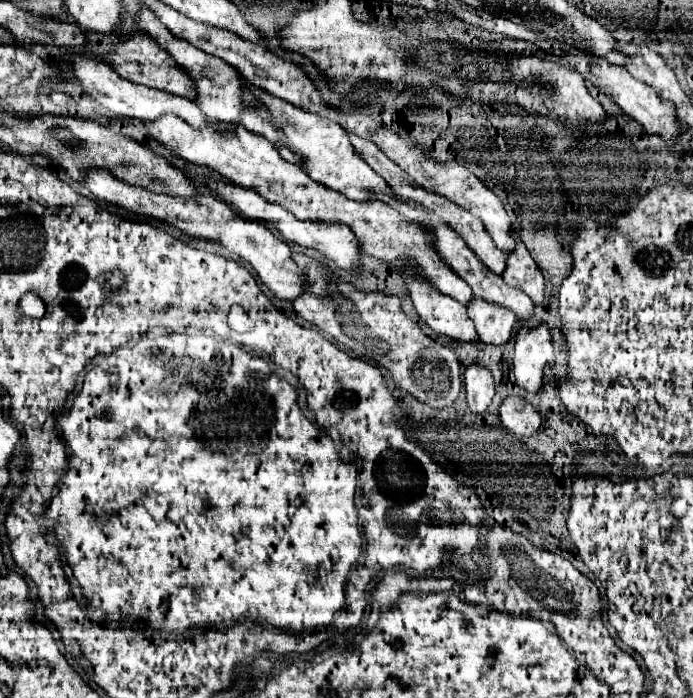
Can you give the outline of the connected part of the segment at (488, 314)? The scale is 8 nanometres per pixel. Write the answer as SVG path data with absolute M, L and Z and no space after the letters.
M474 298L468 304L468 316L474 322L480 342L502 346L512 336L512 326L516 324L514 312L502 312L500 308L490 308L490 304L482 304L482 300Z

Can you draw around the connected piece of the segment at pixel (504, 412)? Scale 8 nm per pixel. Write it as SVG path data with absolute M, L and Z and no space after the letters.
M522 398L504 400L500 406L500 418L502 418L504 428L524 438L532 436L542 424L542 416L534 410L532 404L528 404Z

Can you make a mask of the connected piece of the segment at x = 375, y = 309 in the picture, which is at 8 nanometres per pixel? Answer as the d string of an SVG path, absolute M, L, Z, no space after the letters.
M294 254L294 260L300 262L304 268L310 268L310 272L318 276L310 292L306 292L306 296L300 296L300 300L292 302L298 316L312 322L328 338L332 338L340 346L346 346L348 350L366 356L368 350L372 350L370 354L378 356L378 364L384 364L382 358L390 358L390 366L384 368L392 374L392 380L400 388L408 390L418 402L424 402L434 410L440 410L450 408L458 400L462 380L456 352L426 336L422 328L402 312L398 296L356 292L352 286L334 280L332 272L314 258Z

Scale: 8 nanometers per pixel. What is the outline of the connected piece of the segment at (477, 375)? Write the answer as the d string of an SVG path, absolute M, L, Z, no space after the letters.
M468 366L464 372L464 388L470 410L478 414L486 412L496 394L492 372L484 366Z

